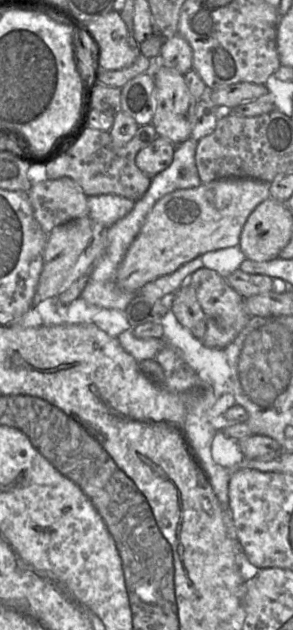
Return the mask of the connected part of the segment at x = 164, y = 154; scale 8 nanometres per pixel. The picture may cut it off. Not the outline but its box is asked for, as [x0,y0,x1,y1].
[136,136,175,176]

